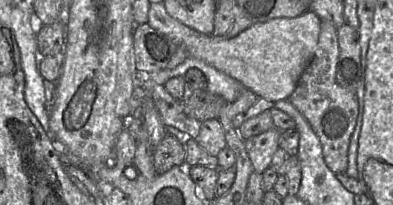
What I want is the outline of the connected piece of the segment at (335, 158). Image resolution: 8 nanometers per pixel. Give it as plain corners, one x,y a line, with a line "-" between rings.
321,20
317,49
287,100
307,120
318,136
326,165
333,173
345,173
350,139
357,120
358,101
354,92
341,87
336,81
338,57
337,30
330,21

